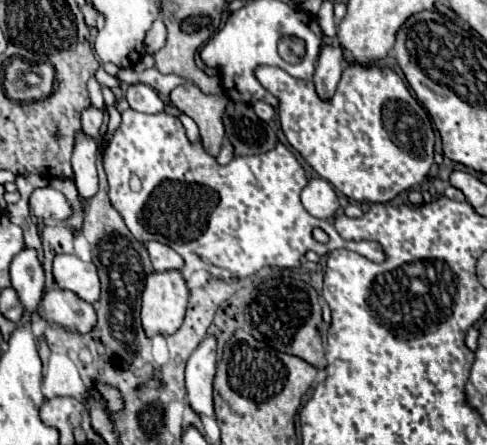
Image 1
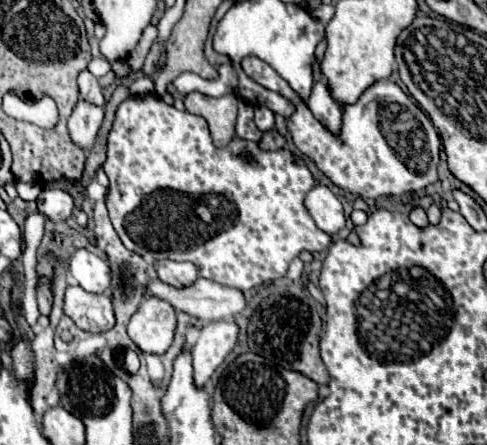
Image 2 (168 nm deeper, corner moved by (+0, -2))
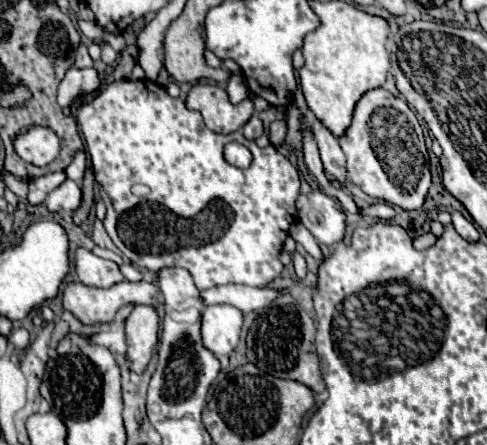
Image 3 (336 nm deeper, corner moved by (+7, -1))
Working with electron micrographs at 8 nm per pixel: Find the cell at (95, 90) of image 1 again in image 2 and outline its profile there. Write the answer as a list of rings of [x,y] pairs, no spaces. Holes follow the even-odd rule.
[[[93,58],[87,70],[89,70],[95,78],[101,78],[101,76],[105,76],[111,68],[109,68],[109,62],[107,62],[105,58]]]

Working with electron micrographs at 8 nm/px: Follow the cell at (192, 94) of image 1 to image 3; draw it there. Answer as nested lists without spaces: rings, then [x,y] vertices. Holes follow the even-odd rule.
[[[210,83],[194,85],[186,97],[186,105],[188,109],[200,111],[206,127],[216,133],[234,133],[242,129],[242,125],[254,113],[252,95],[234,105],[230,103],[230,97],[222,85],[210,85]]]

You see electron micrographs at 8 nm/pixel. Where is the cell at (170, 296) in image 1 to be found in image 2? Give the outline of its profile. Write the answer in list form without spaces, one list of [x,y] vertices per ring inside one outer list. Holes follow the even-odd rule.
[[[145,296],[139,310],[133,314],[127,332],[143,352],[163,354],[173,344],[175,326],[175,308],[157,296]]]

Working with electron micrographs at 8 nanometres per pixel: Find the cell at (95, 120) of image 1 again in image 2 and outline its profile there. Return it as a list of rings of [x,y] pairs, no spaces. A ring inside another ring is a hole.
[[[85,70],[85,72],[79,74],[77,82],[79,82],[79,90],[81,90],[83,100],[87,100],[89,104],[99,104],[101,108],[105,106],[105,100],[103,100],[103,94],[101,94],[101,86],[99,86],[99,82],[97,82],[97,78],[93,74],[89,74]]]

